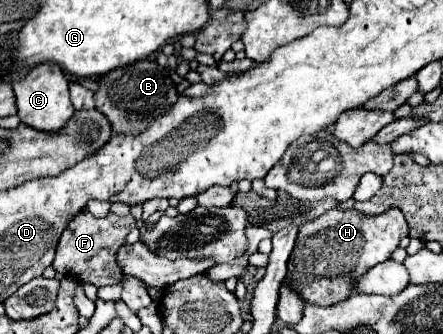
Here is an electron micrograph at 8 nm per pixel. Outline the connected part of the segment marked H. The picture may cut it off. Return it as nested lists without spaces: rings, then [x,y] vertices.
[[[331,209],[299,229],[285,285],[289,285],[305,305],[329,307],[341,303],[357,291],[357,281],[371,267],[391,257],[407,233],[407,221],[399,209],[389,209],[375,217],[367,217],[355,209]]]

